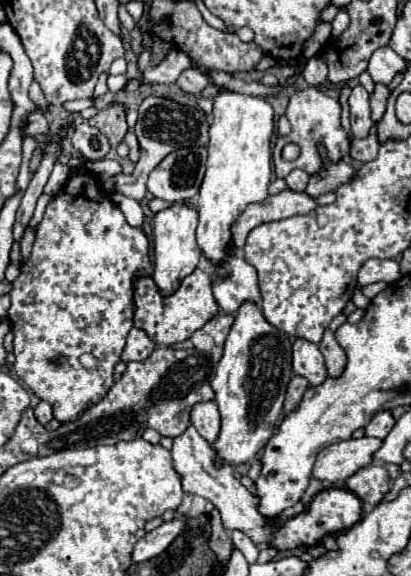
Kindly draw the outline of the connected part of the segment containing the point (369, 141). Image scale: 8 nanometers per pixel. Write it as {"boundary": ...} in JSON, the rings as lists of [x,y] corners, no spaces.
{"boundary":[[[373,127],[367,139],[355,139],[355,141],[351,143],[349,155],[351,155],[355,161],[369,163],[369,161],[373,161],[373,159],[377,157],[377,151],[379,151],[379,141],[377,141],[375,127]]]}

